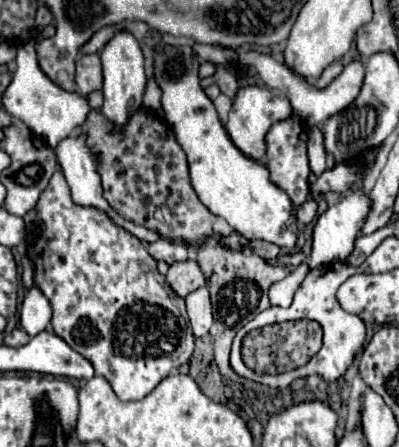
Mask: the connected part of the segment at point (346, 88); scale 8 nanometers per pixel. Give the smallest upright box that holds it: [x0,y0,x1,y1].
[238,48,364,128]

